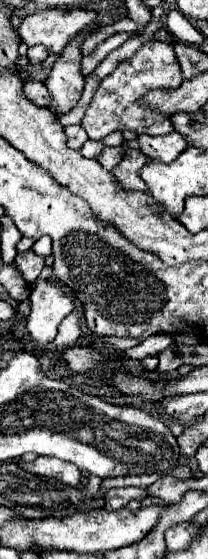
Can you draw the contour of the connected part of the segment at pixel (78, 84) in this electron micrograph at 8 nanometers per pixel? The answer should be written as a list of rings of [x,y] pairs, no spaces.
[[[91,24],[83,32],[79,32],[79,36],[71,38],[67,48],[53,64],[49,78],[45,80],[45,86],[53,96],[51,110],[55,114],[69,112],[81,98],[81,92],[85,86],[85,76],[81,74],[81,58],[83,58],[81,46],[85,38],[89,38],[95,30],[97,30],[97,24]]]

